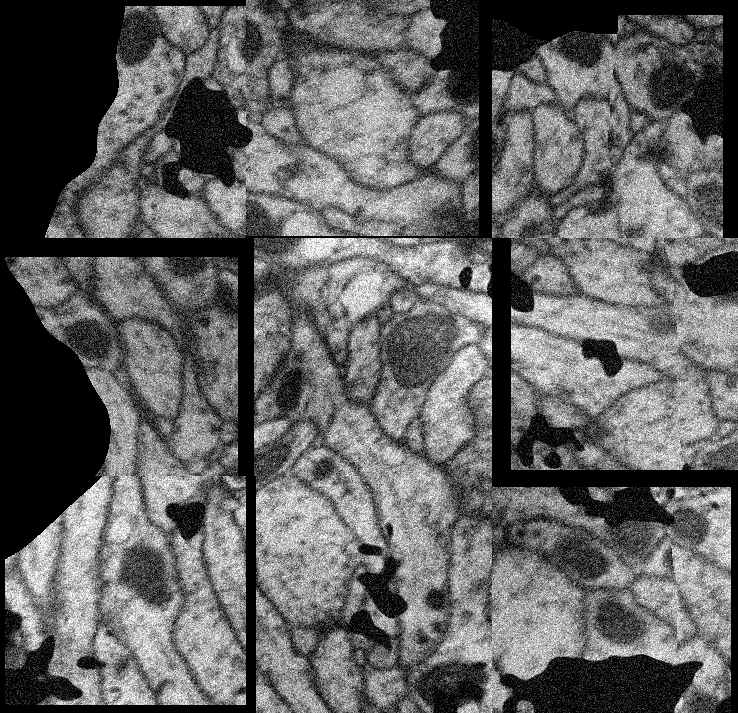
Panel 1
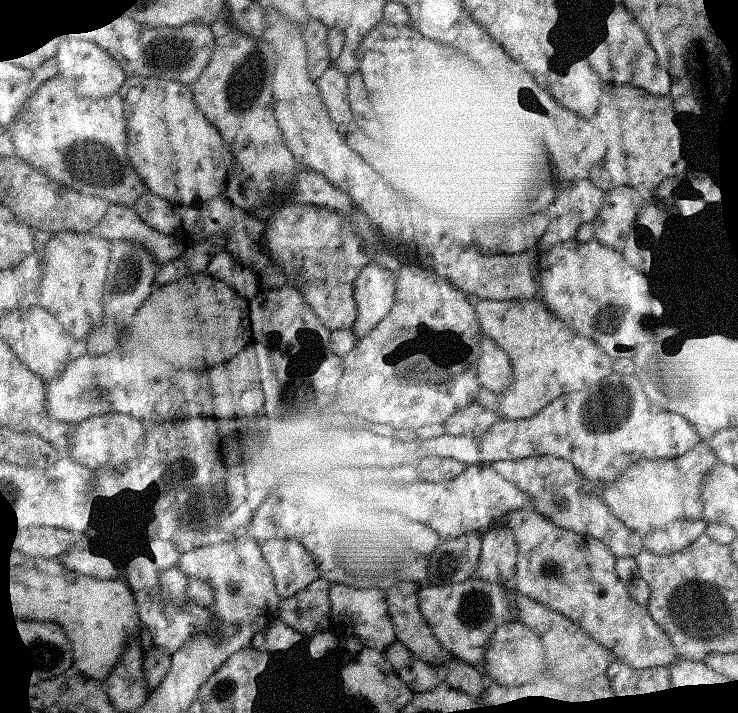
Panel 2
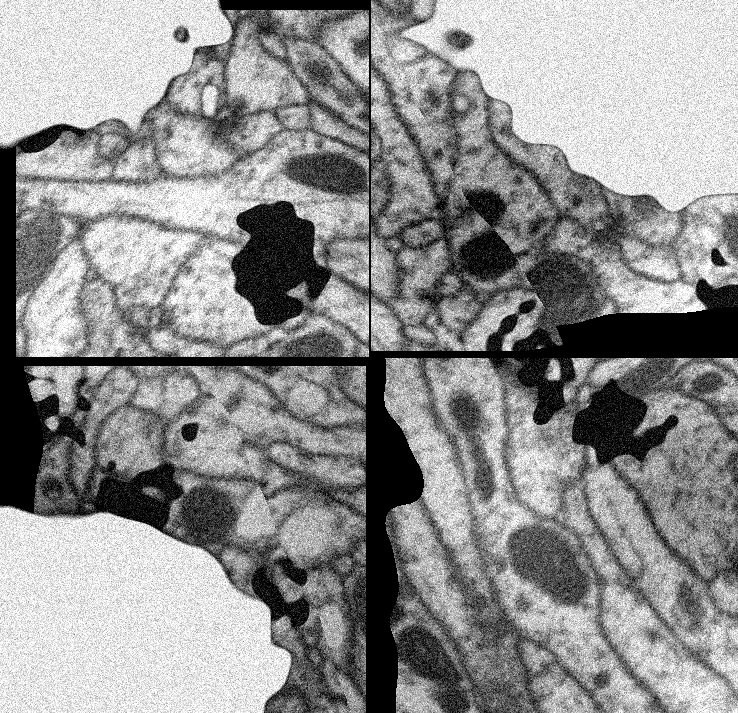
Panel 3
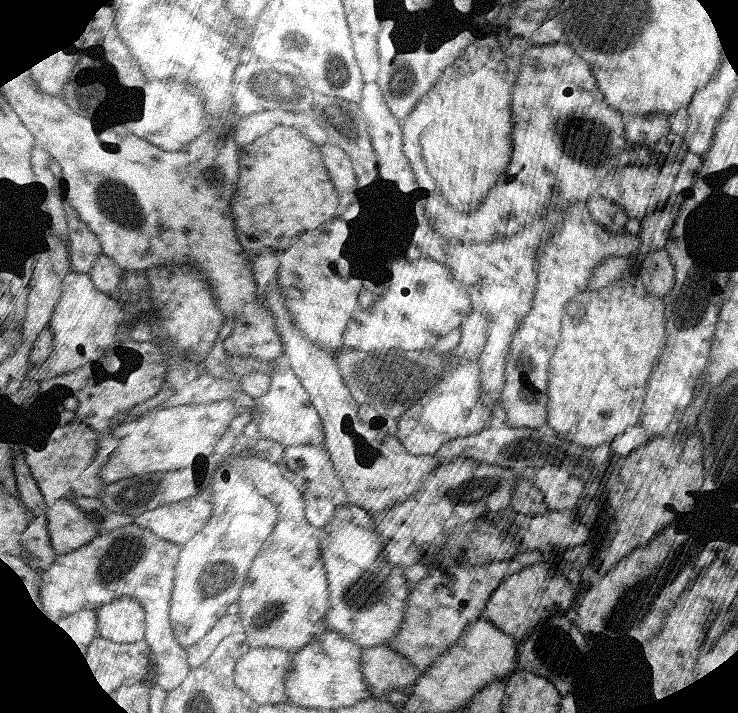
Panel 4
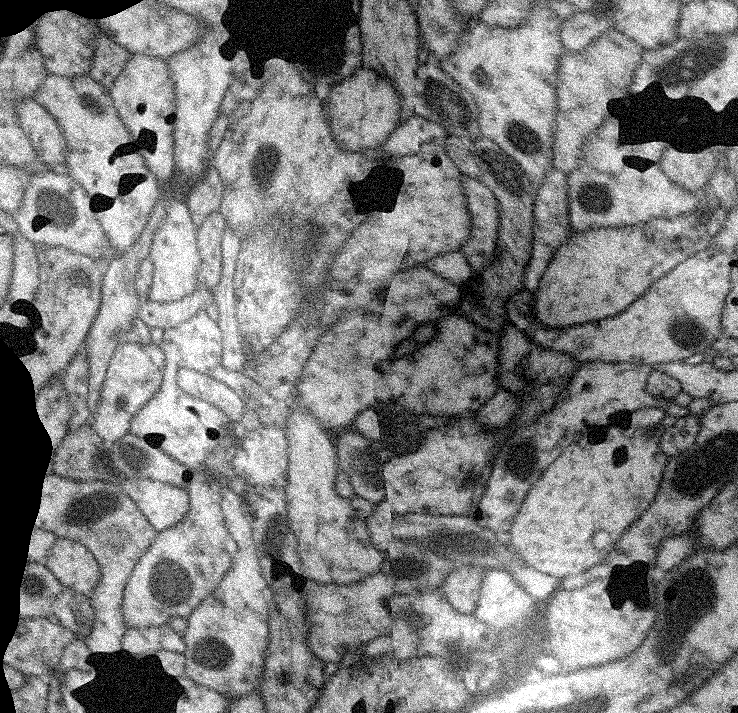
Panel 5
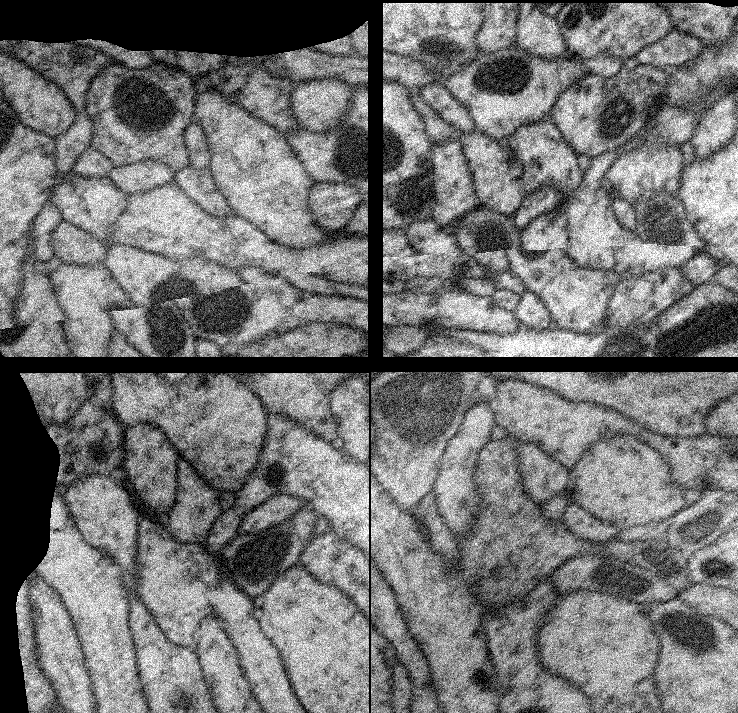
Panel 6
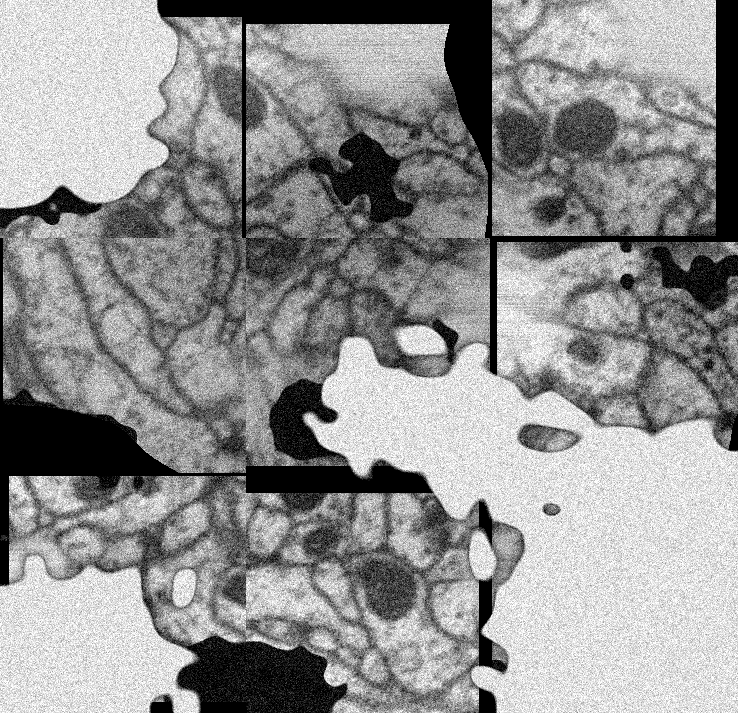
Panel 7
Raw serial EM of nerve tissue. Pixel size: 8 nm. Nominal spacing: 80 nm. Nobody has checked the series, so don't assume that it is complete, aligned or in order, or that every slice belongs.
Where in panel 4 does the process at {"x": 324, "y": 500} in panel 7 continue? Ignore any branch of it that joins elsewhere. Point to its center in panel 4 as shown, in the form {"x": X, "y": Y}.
{"x": 114, "y": 563}

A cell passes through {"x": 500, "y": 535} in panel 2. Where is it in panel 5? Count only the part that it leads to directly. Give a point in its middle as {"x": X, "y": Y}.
{"x": 164, "y": 506}

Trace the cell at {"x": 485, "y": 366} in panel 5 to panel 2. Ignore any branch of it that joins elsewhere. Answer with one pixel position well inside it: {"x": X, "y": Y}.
{"x": 375, "y": 290}

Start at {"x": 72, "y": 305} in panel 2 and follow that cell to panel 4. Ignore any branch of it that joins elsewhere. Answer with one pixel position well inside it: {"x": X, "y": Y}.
{"x": 309, "y": 24}

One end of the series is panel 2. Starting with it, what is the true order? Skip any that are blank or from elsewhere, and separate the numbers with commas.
2, 7, 6, 1, 3, 4, 5

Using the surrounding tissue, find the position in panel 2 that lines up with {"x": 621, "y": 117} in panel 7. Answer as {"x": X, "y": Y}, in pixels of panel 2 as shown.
{"x": 581, "y": 432}

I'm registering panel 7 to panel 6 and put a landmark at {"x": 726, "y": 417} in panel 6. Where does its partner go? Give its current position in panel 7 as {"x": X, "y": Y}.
{"x": 593, "y": 312}

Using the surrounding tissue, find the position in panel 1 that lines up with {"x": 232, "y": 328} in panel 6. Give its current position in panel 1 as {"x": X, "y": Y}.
{"x": 282, "y": 251}

